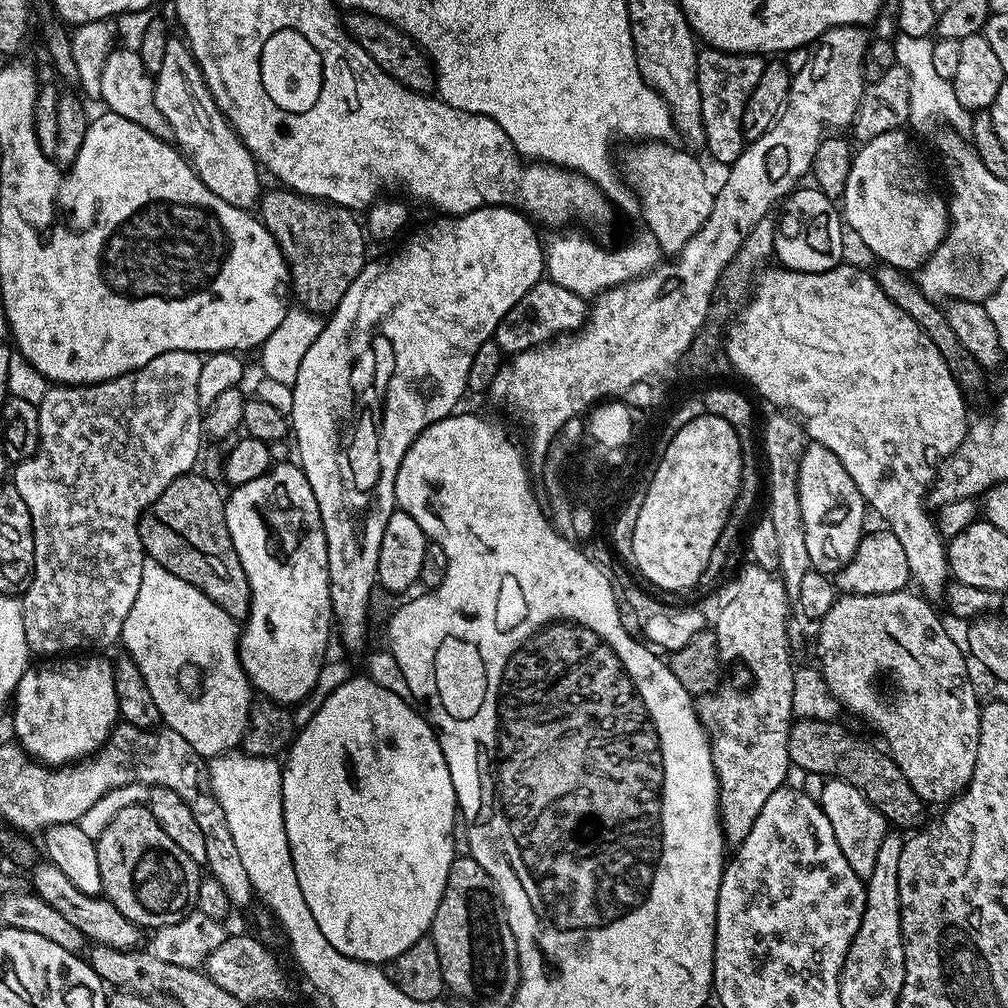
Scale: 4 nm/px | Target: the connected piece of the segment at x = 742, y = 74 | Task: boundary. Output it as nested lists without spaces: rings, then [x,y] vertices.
[[[701,47],[698,51],[698,94],[702,94],[703,147],[723,166],[730,166],[743,154],[746,141],[742,130],[742,114],[758,78],[762,78],[766,60],[755,52],[723,52]]]

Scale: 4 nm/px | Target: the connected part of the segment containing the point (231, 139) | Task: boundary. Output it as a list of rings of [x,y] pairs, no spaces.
[[[169,37],[162,70],[154,73],[154,102],[162,112],[162,118],[166,118],[175,147],[192,165],[210,194],[218,194],[218,198],[222,198],[222,202],[230,202],[230,206],[251,209],[262,195],[261,169],[232,125],[220,113],[210,90],[204,85],[204,75],[192,52],[179,37]]]

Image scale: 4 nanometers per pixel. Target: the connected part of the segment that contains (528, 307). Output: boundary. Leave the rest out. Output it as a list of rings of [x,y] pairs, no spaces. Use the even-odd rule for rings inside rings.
[[[542,278],[535,286],[521,298],[519,304],[511,308],[500,320],[496,327],[495,342],[500,351],[505,354],[525,352],[527,348],[537,348],[540,344],[547,344],[558,336],[576,331],[588,319],[589,301],[585,297],[574,294],[574,290],[566,290],[566,286],[558,286],[552,280]]]

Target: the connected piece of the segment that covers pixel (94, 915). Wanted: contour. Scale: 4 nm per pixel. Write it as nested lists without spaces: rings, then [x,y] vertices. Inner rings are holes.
[[[50,862],[43,863],[37,863],[31,869],[33,872],[32,885],[30,885],[31,891],[40,896],[42,902],[54,906],[54,910],[58,910],[62,918],[68,919],[73,926],[78,926],[78,930],[82,930],[84,937],[93,945],[108,944],[111,948],[118,950],[141,947],[142,929],[139,924],[130,922],[130,918],[126,918],[126,914],[122,914],[122,910],[118,910],[118,906],[111,904],[103,895],[82,894],[82,890],[78,890],[78,886],[74,886],[74,882],[70,882],[70,878],[66,878],[66,874],[58,870],[58,866]]]

